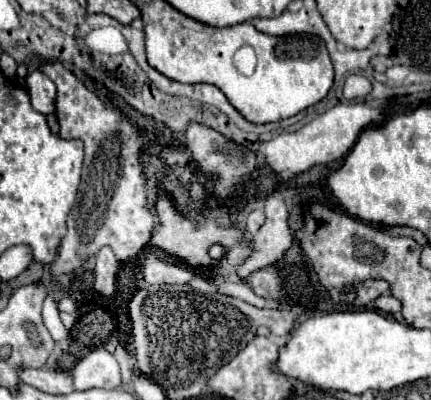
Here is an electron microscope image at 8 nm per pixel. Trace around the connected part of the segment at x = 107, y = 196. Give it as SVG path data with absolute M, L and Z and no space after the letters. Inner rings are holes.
M42 64L40 70L58 88L56 116L60 122L60 136L80 138L86 146L82 182L76 204L68 216L68 232L62 238L60 254L52 262L52 274L74 272L82 264L80 260L96 254L102 246L110 246L118 260L128 260L150 242L156 224L154 212L146 206L146 180L142 173L143 165L138 162L142 140L128 118L104 106L98 96L94 96L62 64ZM108 206L112 206L112 210Z

